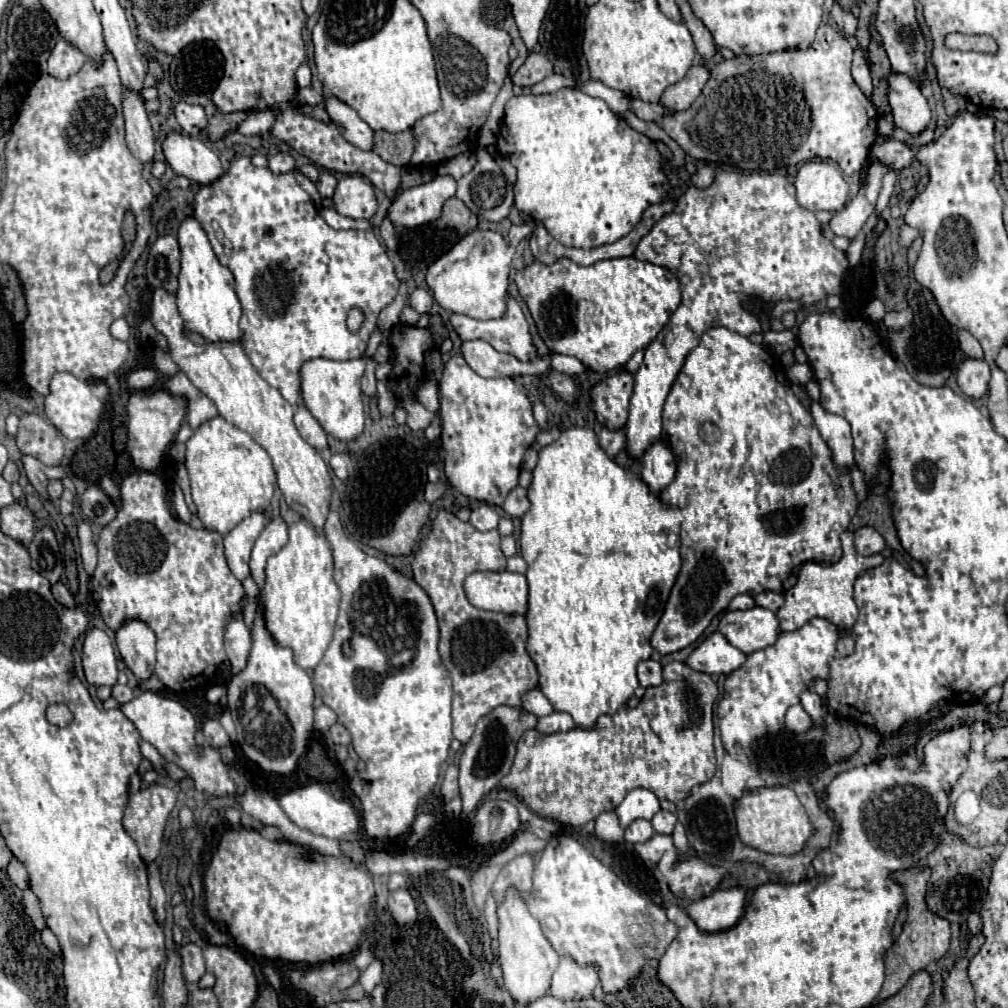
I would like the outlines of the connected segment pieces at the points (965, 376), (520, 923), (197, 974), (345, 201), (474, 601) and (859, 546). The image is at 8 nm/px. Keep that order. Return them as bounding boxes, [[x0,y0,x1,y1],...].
[[958,360,990,400],[498,888,558,1006],[178,942,206,984],[332,176,378,220],[464,572,528,614],[854,526,886,556]]

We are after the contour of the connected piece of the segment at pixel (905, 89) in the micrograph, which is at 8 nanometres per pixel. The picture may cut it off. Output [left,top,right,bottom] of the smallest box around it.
[888,74,930,136]

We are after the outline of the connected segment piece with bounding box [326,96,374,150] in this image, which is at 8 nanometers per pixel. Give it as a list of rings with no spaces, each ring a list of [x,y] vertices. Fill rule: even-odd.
[[[326,96],[326,112],[340,128],[342,136],[360,150],[374,148],[374,130],[344,102],[334,96]]]

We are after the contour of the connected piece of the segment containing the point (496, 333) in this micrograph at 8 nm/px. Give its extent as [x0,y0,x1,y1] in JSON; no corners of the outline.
[450,296,538,362]

